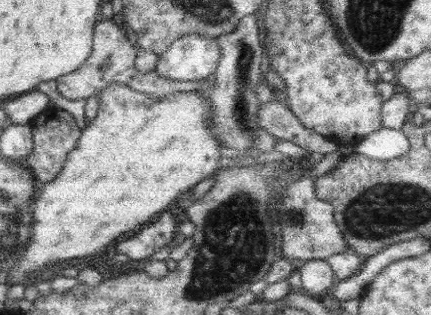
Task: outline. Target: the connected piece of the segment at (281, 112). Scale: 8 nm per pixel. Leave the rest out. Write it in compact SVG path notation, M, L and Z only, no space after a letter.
M278 95L267 104L259 104L259 125L280 140L289 140L297 146L306 149L308 153L321 152L330 154L338 151L338 143L309 130L299 122L287 104Z

